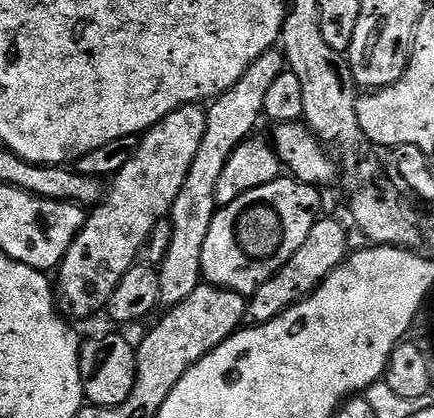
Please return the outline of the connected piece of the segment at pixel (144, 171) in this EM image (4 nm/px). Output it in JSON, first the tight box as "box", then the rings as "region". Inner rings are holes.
{"box":[57,105,207,318],"region":[[[202,105],[182,106],[169,112],[169,116],[165,116],[139,138],[139,146],[133,152],[129,164],[125,164],[125,168],[118,170],[110,179],[111,187],[108,190],[106,187],[101,201],[88,213],[86,224],[57,267],[57,309],[64,318],[91,318],[98,310],[108,309],[117,284],[121,284],[121,276],[125,276],[125,272],[129,272],[129,268],[140,261],[139,253],[142,252],[143,245],[150,240],[155,225],[170,215],[173,204],[189,176],[189,168],[193,168],[197,148],[201,148],[206,123],[207,111]]]}

